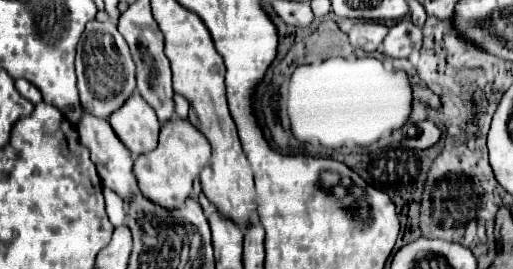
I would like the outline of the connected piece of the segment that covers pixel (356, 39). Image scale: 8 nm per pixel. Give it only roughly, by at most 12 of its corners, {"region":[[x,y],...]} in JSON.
{"region":[[357,23],[349,43],[363,51],[377,51],[387,25]]}

